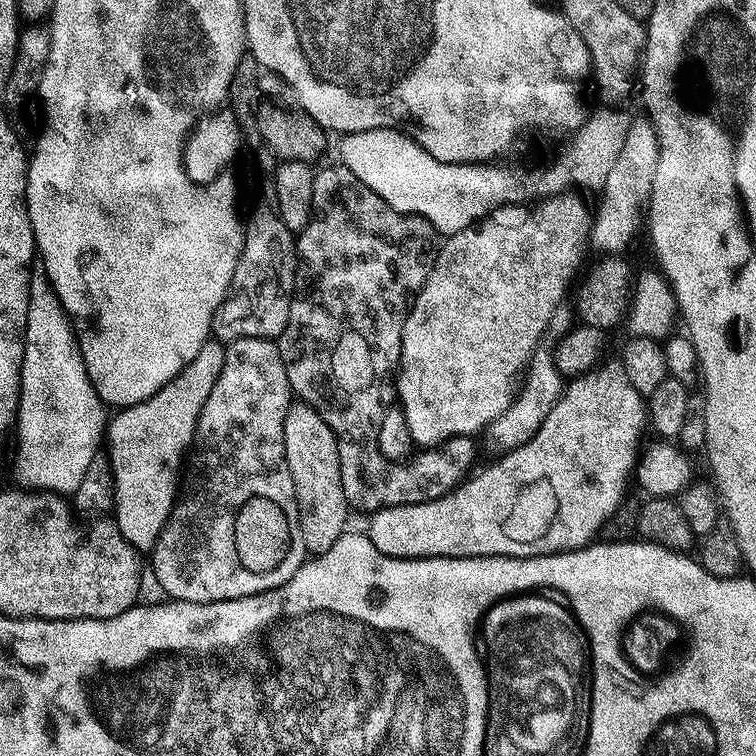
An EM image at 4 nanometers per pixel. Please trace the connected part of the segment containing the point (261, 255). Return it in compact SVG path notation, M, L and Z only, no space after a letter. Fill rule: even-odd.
M257 203L255 208L246 216L244 245L240 251L238 266L234 270L232 287L212 319L212 336L221 342L231 342L238 338L271 340L280 337L288 321L294 289L298 284L298 261L293 232L284 225L280 213L275 208L264 206L262 203Z

